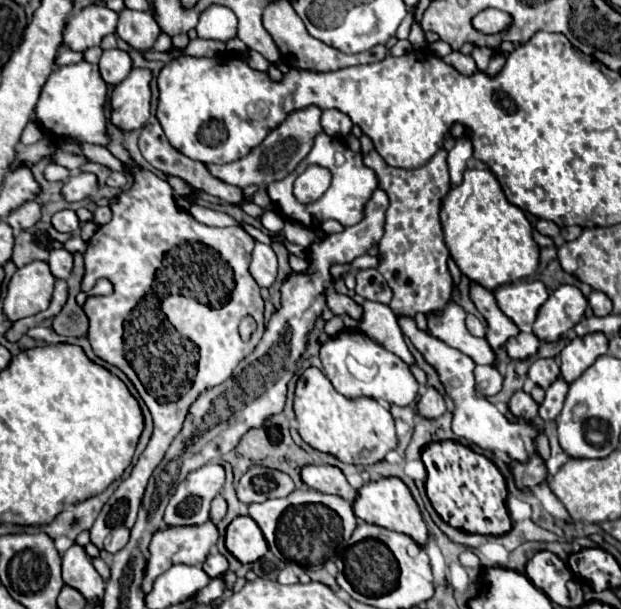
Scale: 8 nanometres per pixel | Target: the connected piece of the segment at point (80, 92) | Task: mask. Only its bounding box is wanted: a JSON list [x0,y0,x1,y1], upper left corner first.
[37,62,107,146]

